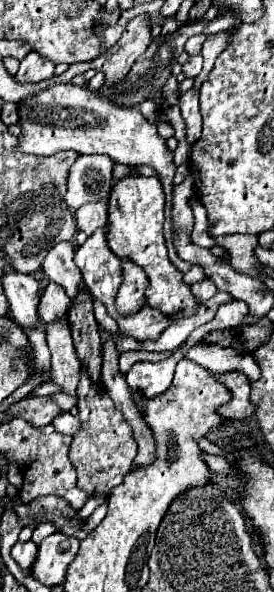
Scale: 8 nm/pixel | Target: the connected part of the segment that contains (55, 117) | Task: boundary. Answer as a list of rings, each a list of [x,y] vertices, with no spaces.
[[[52,84],[46,90],[40,90],[32,96],[18,100],[18,112],[20,112],[18,126],[22,128],[18,150],[22,150],[22,152],[52,156],[62,150],[74,150],[78,154],[108,154],[118,164],[128,164],[128,166],[148,164],[148,166],[152,166],[164,184],[167,203],[165,203],[163,231],[168,256],[180,272],[188,272],[192,268],[188,262],[178,258],[173,245],[172,180],[176,174],[176,166],[172,164],[172,152],[166,148],[166,140],[158,136],[156,126],[150,124],[138,108],[134,108],[134,106],[120,108],[116,104],[110,104],[106,98],[102,98],[96,90],[90,90],[88,86]]]

